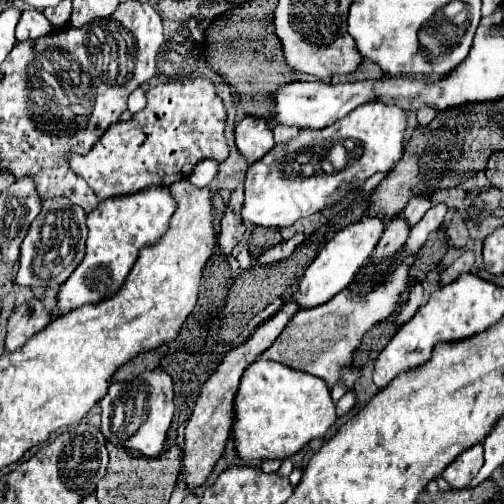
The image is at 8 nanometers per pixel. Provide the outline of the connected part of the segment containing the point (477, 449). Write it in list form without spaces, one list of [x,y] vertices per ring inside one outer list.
[[[473,445],[471,449],[467,449],[465,453],[461,453],[445,471],[443,471],[443,479],[453,487],[453,489],[465,489],[471,479],[479,473],[483,465],[483,449],[481,445]]]

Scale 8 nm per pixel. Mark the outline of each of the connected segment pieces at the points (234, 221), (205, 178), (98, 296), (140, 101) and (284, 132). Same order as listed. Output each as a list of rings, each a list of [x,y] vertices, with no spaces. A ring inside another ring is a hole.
[[[239,185],[239,189],[235,193],[231,193],[229,205],[221,219],[221,233],[219,233],[217,245],[219,245],[223,257],[231,257],[233,247],[243,239],[245,225],[241,219],[241,205],[243,205],[243,187]]]
[[[199,161],[195,167],[193,167],[193,173],[195,173],[195,187],[207,187],[211,183],[211,179],[217,175],[219,171],[219,163],[217,161]]]
[[[149,187],[141,193],[129,197],[111,197],[101,201],[95,211],[87,215],[87,255],[83,263],[73,271],[69,281],[57,295],[57,315],[63,315],[71,309],[77,309],[87,303],[99,303],[119,291],[125,277],[129,275],[139,251],[161,239],[169,227],[169,219],[177,207],[177,201],[171,197],[169,187]]]
[[[137,89],[137,93],[133,93],[131,97],[129,97],[129,111],[131,113],[137,113],[137,111],[141,111],[143,107],[145,107],[145,91],[143,89]]]
[[[275,125],[273,133],[275,133],[275,143],[287,143],[299,135],[299,129],[291,125]]]

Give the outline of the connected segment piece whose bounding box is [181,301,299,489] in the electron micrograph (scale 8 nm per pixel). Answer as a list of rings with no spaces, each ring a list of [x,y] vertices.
[[[289,301],[275,317],[271,317],[269,321],[261,323],[257,327],[257,331],[251,335],[251,339],[247,339],[243,345],[239,345],[237,349],[231,349],[223,363],[217,367],[217,371],[207,379],[207,383],[201,389],[201,395],[195,403],[195,409],[187,421],[185,427],[185,443],[183,443],[183,483],[187,489],[195,489],[199,485],[203,485],[209,477],[209,473],[213,471],[215,463],[219,461],[219,457],[223,455],[225,443],[229,439],[231,433],[231,423],[233,423],[233,397],[237,393],[239,381],[243,371],[259,357],[261,351],[269,349],[269,345],[273,345],[275,337],[285,329],[287,321],[299,311],[299,307],[295,305],[295,301]]]

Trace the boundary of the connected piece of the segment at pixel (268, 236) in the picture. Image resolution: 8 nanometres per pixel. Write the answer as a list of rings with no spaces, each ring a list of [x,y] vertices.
[[[255,227],[249,237],[249,253],[253,259],[257,259],[265,249],[269,249],[281,241],[283,241],[283,237],[278,229]]]

